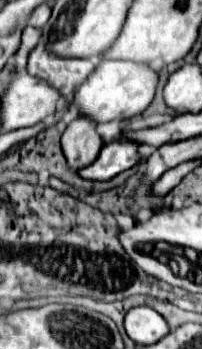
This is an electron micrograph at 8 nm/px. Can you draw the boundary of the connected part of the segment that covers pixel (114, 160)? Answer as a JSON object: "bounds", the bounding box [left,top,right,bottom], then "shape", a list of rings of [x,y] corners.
{"bounds":[78,140,140,180],"shape":[[[114,140],[100,150],[98,158],[90,166],[78,170],[78,176],[84,180],[110,180],[116,174],[140,164],[140,154],[136,152],[136,148],[136,142]]]}

